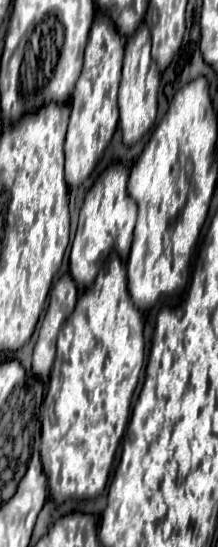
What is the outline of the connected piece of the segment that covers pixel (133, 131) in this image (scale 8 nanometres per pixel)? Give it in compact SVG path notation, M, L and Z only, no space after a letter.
M140 24L138 30L126 42L122 82L120 82L120 92L118 92L120 130L122 130L122 140L126 146L140 140L152 128L152 124L156 120L158 80L160 80L160 72L154 66L154 60L150 56L150 30L146 28L146 24Z

